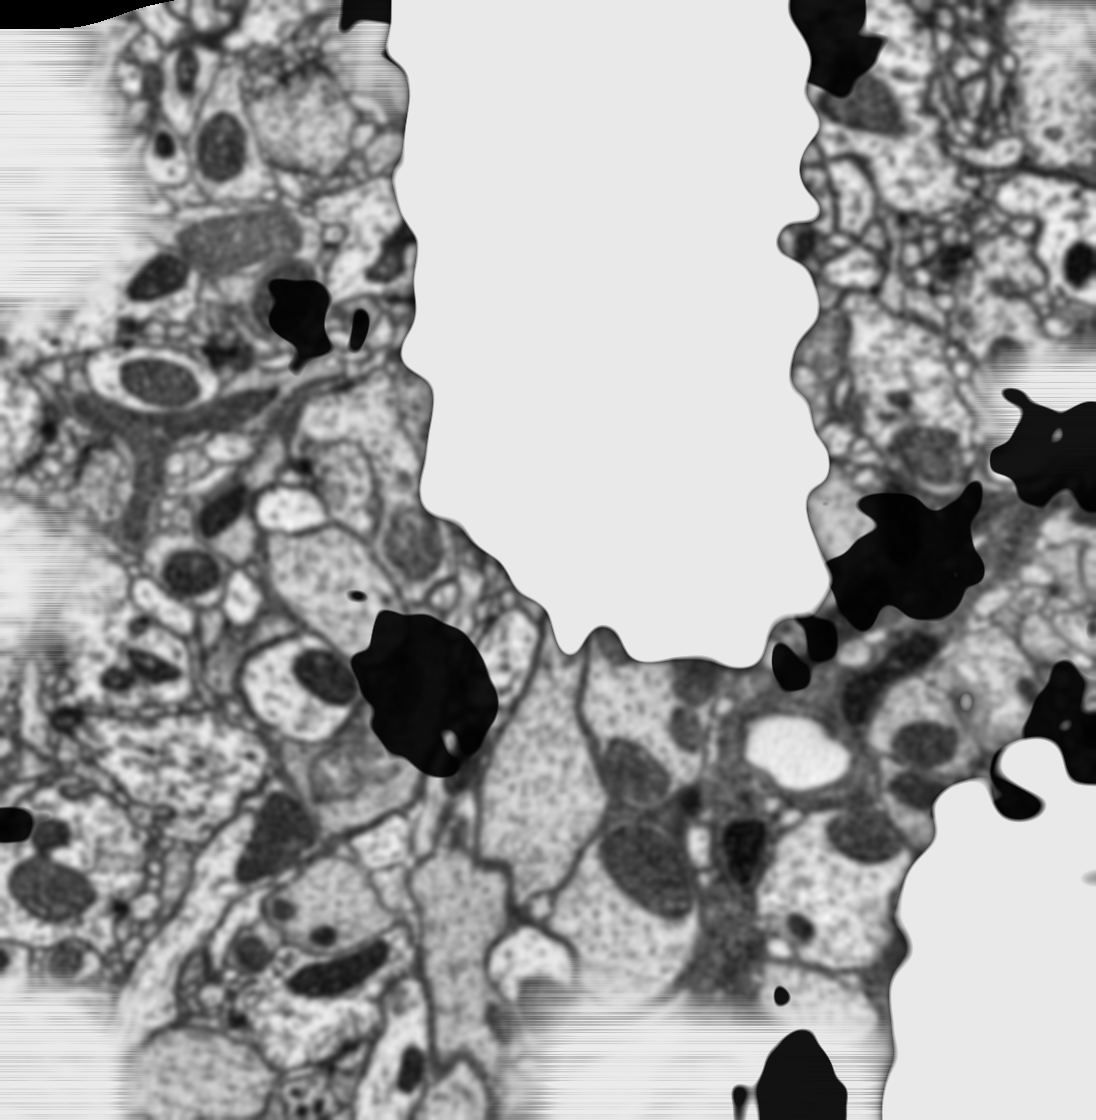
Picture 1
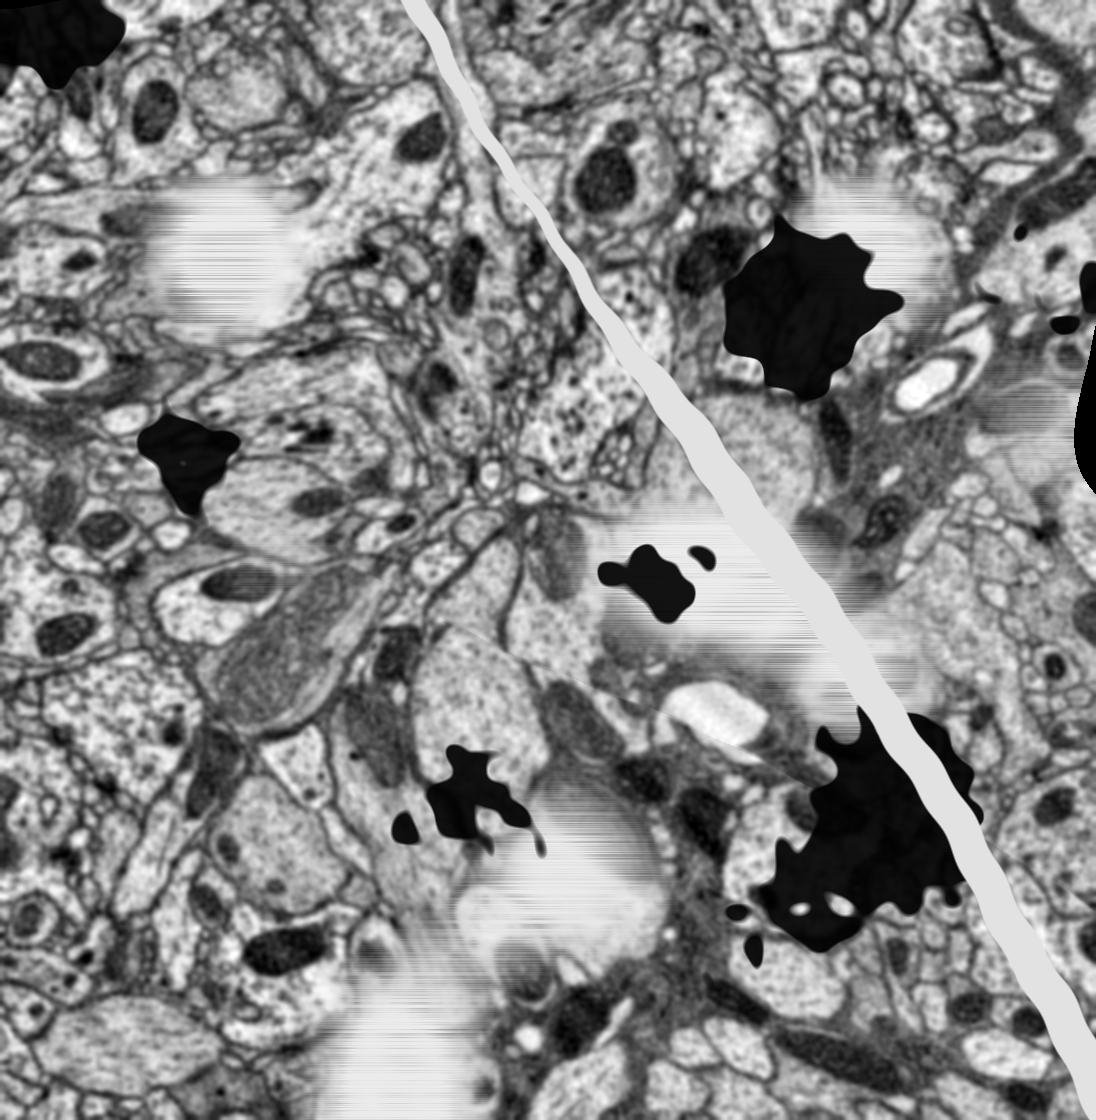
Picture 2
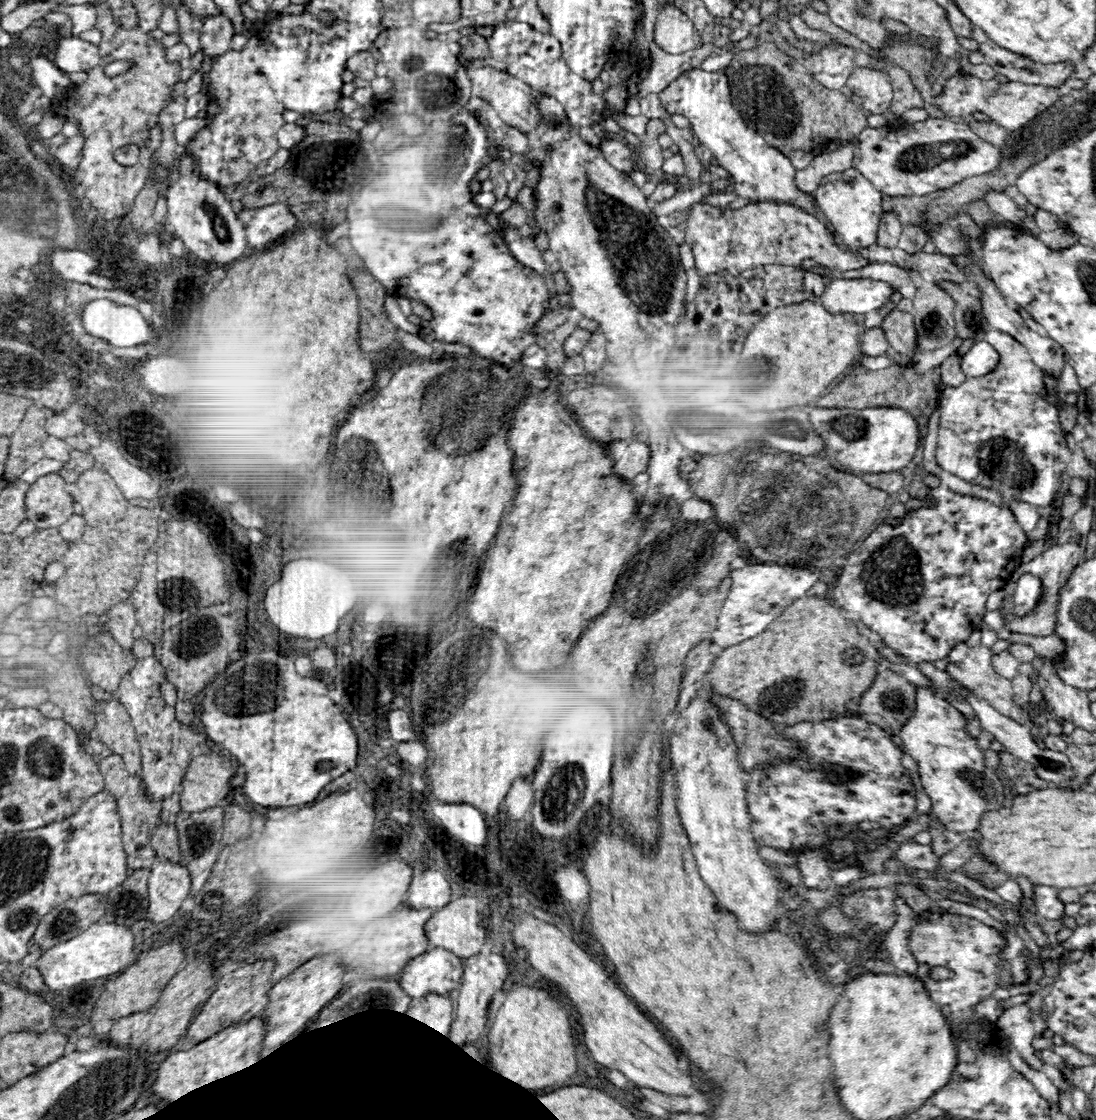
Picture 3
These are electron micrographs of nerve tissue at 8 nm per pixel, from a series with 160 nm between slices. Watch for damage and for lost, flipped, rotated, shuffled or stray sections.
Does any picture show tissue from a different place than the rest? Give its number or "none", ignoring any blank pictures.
none

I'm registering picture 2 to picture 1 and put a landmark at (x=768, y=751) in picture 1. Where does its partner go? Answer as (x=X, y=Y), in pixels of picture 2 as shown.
(x=701, y=723)

